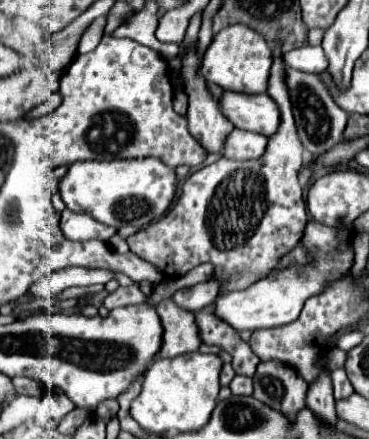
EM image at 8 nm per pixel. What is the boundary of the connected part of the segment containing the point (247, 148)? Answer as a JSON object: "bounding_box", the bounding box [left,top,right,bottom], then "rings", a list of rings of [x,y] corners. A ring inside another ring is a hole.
{"bounding_box":[222,128,268,160],"rings":[[[234,128],[232,134],[226,136],[222,156],[230,158],[230,160],[252,160],[252,158],[260,158],[264,154],[264,150],[266,150],[266,144],[268,144],[266,136]]]}

